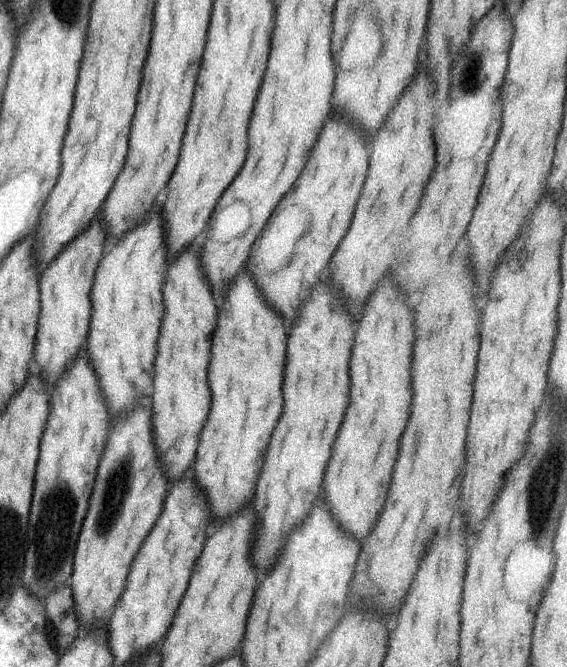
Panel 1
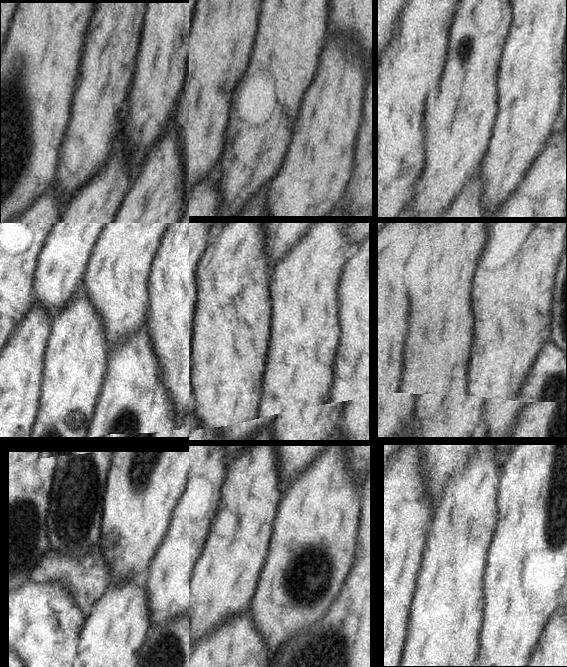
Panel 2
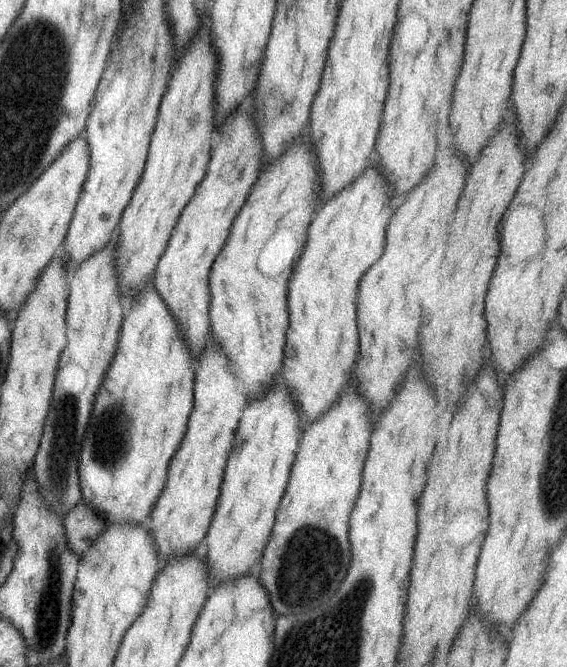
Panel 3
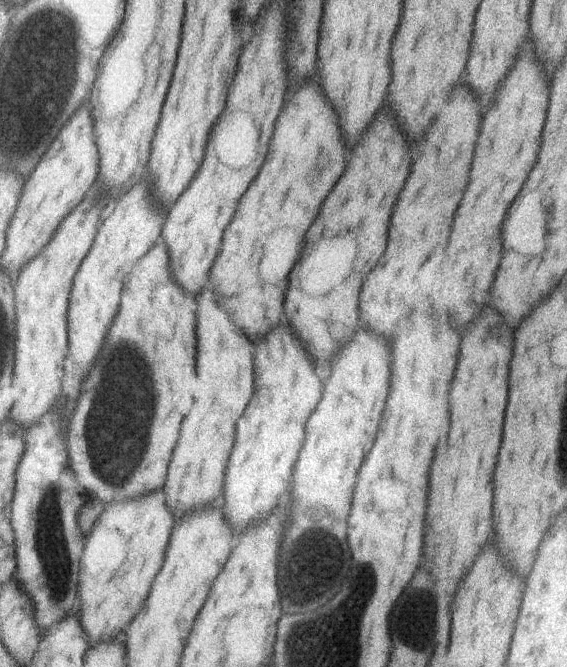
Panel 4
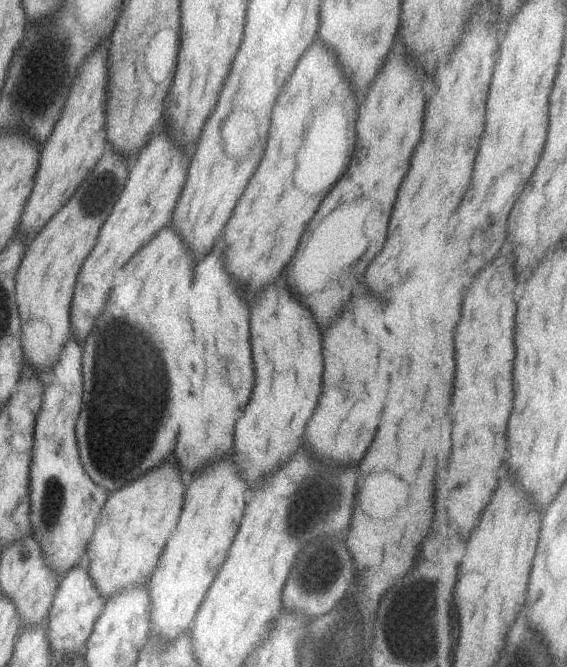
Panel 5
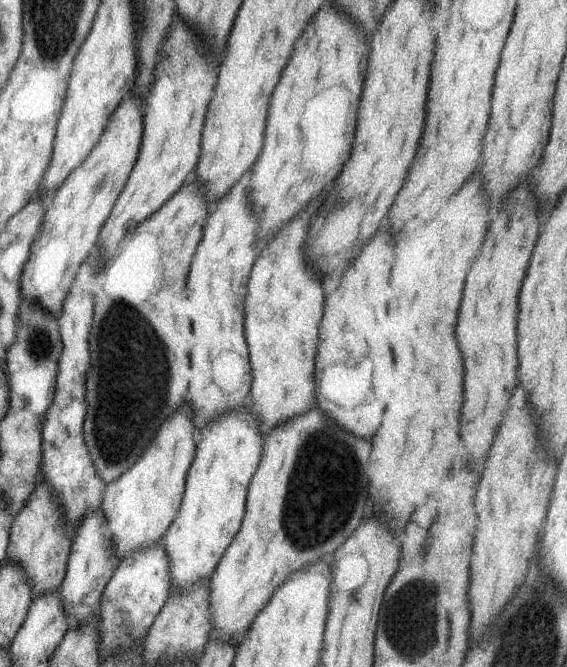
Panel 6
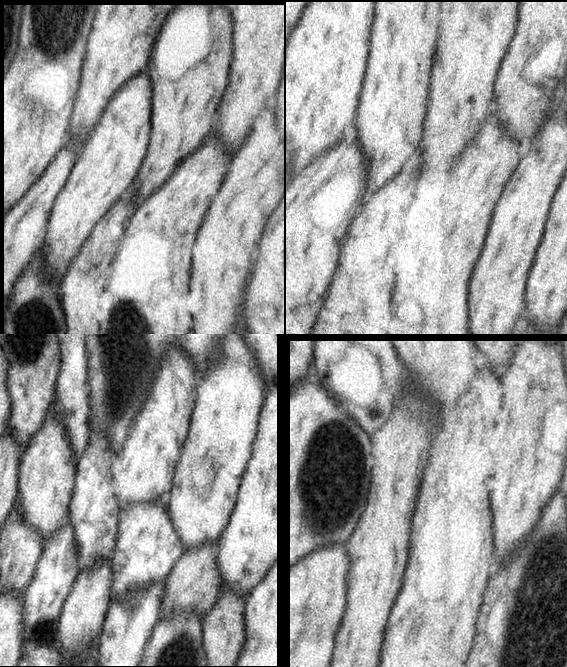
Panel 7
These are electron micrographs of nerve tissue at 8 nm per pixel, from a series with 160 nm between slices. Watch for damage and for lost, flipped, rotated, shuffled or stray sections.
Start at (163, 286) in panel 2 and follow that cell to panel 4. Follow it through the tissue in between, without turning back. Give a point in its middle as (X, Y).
(193, 234)

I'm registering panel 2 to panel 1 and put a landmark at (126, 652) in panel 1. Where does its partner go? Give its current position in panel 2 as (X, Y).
(144, 659)

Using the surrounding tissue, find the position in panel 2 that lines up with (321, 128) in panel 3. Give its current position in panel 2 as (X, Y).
(306, 122)

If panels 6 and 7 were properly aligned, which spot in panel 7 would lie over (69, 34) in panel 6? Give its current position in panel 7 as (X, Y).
(73, 38)

